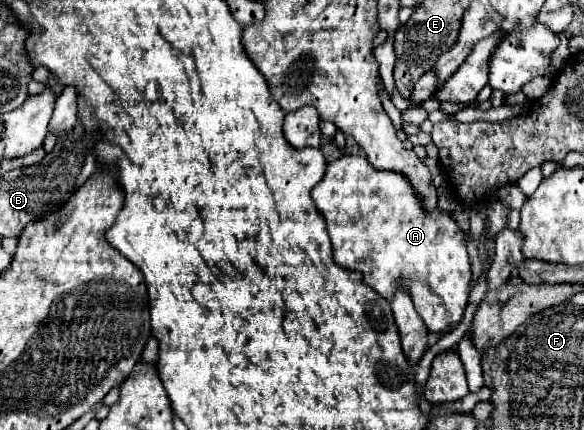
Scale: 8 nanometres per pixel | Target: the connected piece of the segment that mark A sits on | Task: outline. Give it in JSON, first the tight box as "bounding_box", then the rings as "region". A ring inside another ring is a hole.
{"bounding_box":[312,156,472,332],"region":[[[342,156],[328,164],[324,178],[312,188],[312,200],[326,218],[336,262],[342,262],[342,266],[348,270],[362,272],[364,282],[386,300],[390,300],[400,288],[398,284],[402,284],[410,292],[414,308],[430,332],[444,332],[462,320],[472,282],[466,236],[448,212],[442,212],[440,208],[426,212],[422,206],[422,196],[416,194],[414,186],[404,174],[376,170],[364,156]]]}

